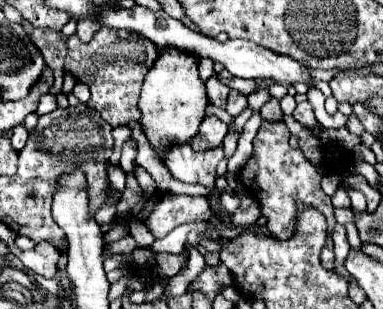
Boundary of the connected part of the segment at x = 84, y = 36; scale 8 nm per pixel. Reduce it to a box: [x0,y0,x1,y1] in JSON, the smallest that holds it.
[76,21,102,43]

